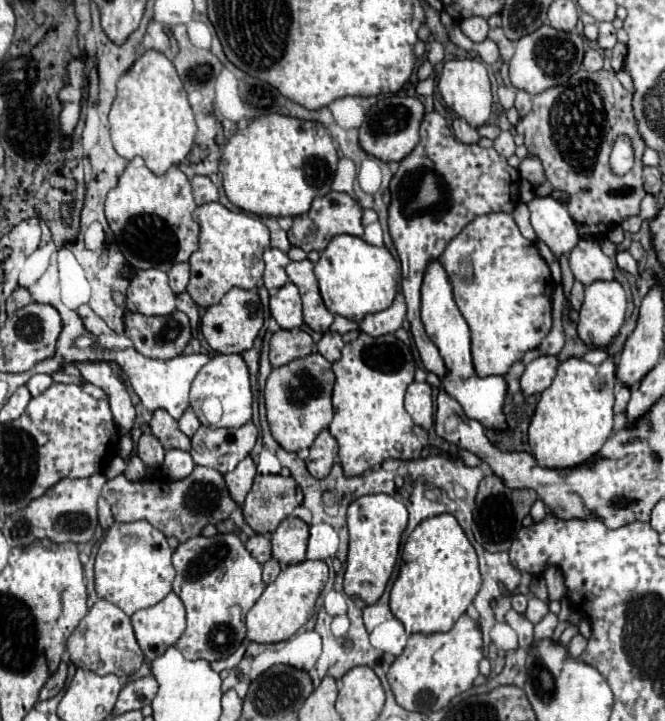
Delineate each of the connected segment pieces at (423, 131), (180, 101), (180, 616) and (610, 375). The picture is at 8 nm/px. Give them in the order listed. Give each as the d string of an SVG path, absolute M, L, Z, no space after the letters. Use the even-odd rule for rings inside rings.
M424 114L420 126L420 142L418 146L400 162L398 172L392 176L390 182L390 208L388 208L388 226L394 246L398 250L402 262L402 294L406 296L408 306L408 322L418 346L420 358L428 372L438 374L440 378L446 374L444 362L438 354L438 348L426 336L422 320L420 320L420 288L430 262L440 258L448 242L460 234L460 230L470 224L476 216L490 214L490 212L512 212L518 204L518 170L508 166L506 158L502 158L494 148L480 148L478 144L462 144L454 138L446 118L440 114ZM416 170L432 170L436 172L444 184L448 186L448 212L416 212L414 216L406 216L402 202L400 202L400 184L404 178L414 174Z
M146 50L132 66L130 70L118 80L116 86L116 98L112 102L110 108L110 134L112 134L112 142L114 142L114 150L132 160L136 156L144 158L146 166L154 172L154 174L164 174L170 166L180 164L190 148L192 148L192 140L196 136L196 122L194 122L194 114L192 108L188 104L188 96L186 90L182 86L182 80L174 68L174 64L158 50Z
M170 592L158 604L132 614L136 640L148 660L154 660L174 646L186 630L186 616L182 600Z
M580 358L560 362L552 386L540 394L528 430L528 444L542 468L574 468L598 454L612 436L614 384L614 358L608 358L600 366L592 366Z

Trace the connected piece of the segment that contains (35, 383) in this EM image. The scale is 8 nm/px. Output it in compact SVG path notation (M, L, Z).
M36 374L36 376L32 378L32 382L26 384L26 388L28 388L28 392L30 392L32 396L38 396L38 394L42 394L50 384L52 384L52 378L50 378L48 374Z

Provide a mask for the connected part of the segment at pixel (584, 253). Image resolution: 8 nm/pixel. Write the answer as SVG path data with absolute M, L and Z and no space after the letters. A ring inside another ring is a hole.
M580 236L578 244L570 252L570 270L584 286L594 280L614 280L614 262L602 252L594 238L586 236Z

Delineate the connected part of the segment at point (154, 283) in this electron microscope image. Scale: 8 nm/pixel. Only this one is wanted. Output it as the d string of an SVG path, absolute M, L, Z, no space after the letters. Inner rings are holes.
M140 270L128 286L128 306L144 316L166 316L174 308L174 292L168 286L168 276L162 270Z

